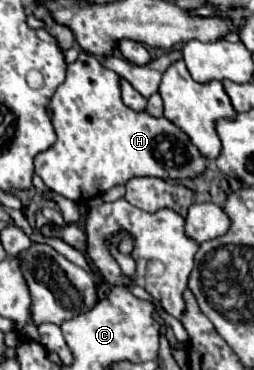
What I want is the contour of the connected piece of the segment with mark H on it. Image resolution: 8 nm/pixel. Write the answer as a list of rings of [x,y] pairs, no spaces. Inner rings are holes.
[[[81,51],[77,61],[67,67],[67,79],[59,85],[49,105],[53,113],[53,129],[57,141],[35,157],[35,173],[55,193],[81,203],[91,197],[99,197],[115,185],[125,185],[133,177],[159,177],[165,181],[195,179],[205,173],[209,159],[191,143],[191,139],[169,119],[153,117],[147,111],[133,111],[125,107],[119,91],[119,75],[101,67],[99,59]]]

